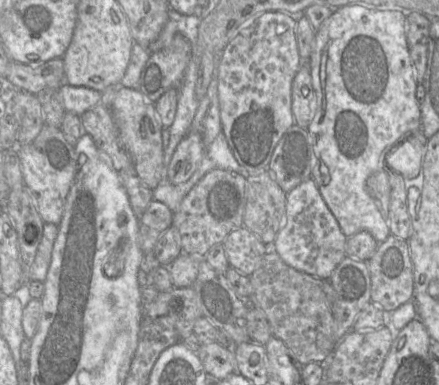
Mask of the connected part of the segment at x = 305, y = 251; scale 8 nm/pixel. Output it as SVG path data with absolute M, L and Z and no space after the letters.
M313 179L296 186L286 194L286 198L286 216L271 249L292 268L328 280L337 265L347 257L348 237L342 232Z

